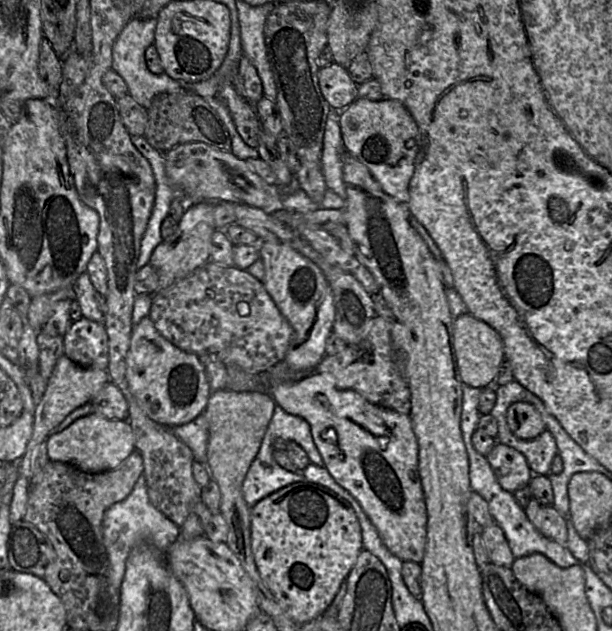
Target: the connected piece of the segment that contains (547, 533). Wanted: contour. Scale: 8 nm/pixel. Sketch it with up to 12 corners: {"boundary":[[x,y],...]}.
{"boundary":[[532,498],[525,513],[545,537],[566,545],[566,520]]}

